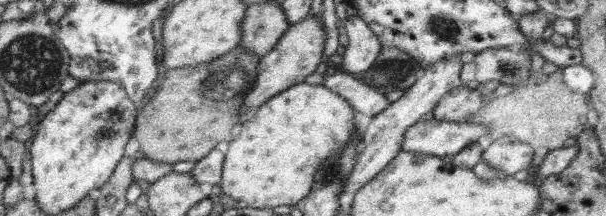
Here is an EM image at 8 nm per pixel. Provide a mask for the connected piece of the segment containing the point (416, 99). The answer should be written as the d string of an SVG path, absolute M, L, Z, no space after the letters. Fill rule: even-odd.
M461 54L454 56L452 60L441 60L438 64L428 67L415 84L404 91L404 95L398 101L389 103L384 111L373 116L366 132L362 135L362 147L359 149L354 168L348 174L344 193L354 195L363 185L366 185L366 182L374 179L398 153L401 153L403 137L408 127L422 120L426 113L430 113L442 96L460 87L462 66L474 56L474 54Z

